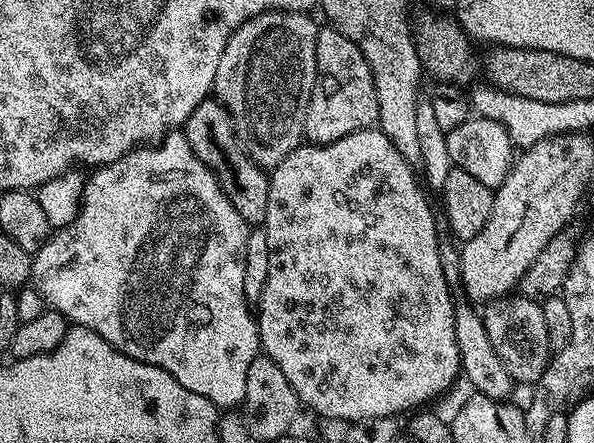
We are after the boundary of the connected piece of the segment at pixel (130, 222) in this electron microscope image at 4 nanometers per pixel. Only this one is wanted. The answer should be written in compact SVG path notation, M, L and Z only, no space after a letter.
M171 131L161 138L157 143L147 143L137 149L130 150L120 159L116 159L110 165L104 165L93 170L91 177L85 178L82 186L82 204L78 206L78 213L72 219L72 223L55 228L50 234L50 238L44 243L44 247L40 247L40 251L33 254L33 265L31 267L31 278L33 288L40 291L40 295L46 300L49 308L60 311L60 315L66 317L67 322L74 325L82 325L85 329L90 329L96 335L100 335L113 349L119 349L124 355L128 355L132 359L136 359L140 363L148 363L160 367L164 371L168 371L168 375L172 375L176 379L176 383L180 383L180 387L188 387L188 391L196 391L196 395L204 395L204 399L208 399L213 405L217 405L219 410L230 411L235 407L241 406L244 399L244 383L248 380L248 367L252 363L254 357L259 356L260 342L258 340L258 322L255 314L252 312L251 302L247 300L244 293L244 267L245 253L248 247L248 239L251 232L251 226L247 225L246 220L240 215L240 211L236 211L236 207L232 207L232 203L228 199L228 195L224 193L220 187L220 183L216 179L216 175L204 163L200 163L200 159L196 159L196 155L192 151L192 147L188 147L188 139L185 132Z

